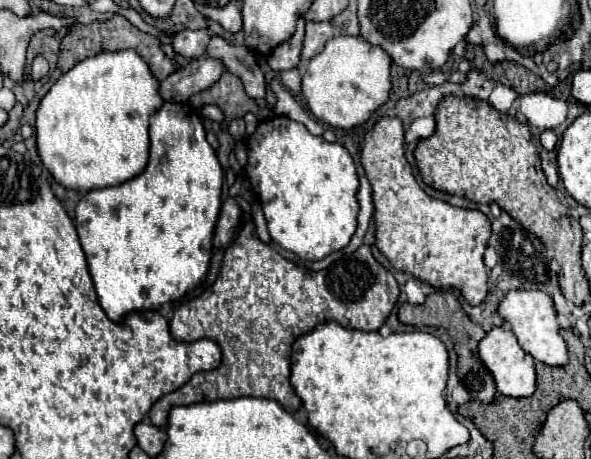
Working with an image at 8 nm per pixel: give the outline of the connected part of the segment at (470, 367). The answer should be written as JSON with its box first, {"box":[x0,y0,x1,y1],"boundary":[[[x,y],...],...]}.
{"box":[397,290,495,404],"boundary":[[[439,290],[439,292],[433,292],[425,298],[423,304],[401,304],[399,306],[399,312],[397,312],[399,320],[403,324],[411,324],[411,326],[443,326],[453,344],[455,344],[455,352],[457,352],[457,376],[459,376],[459,382],[467,388],[467,392],[471,394],[471,398],[483,402],[483,404],[489,404],[493,398],[495,398],[495,382],[493,382],[493,376],[489,374],[489,370],[485,368],[485,364],[479,360],[477,356],[477,342],[485,336],[483,328],[477,326],[475,322],[469,320],[469,316],[463,312],[459,300],[447,292],[447,290]]]}

